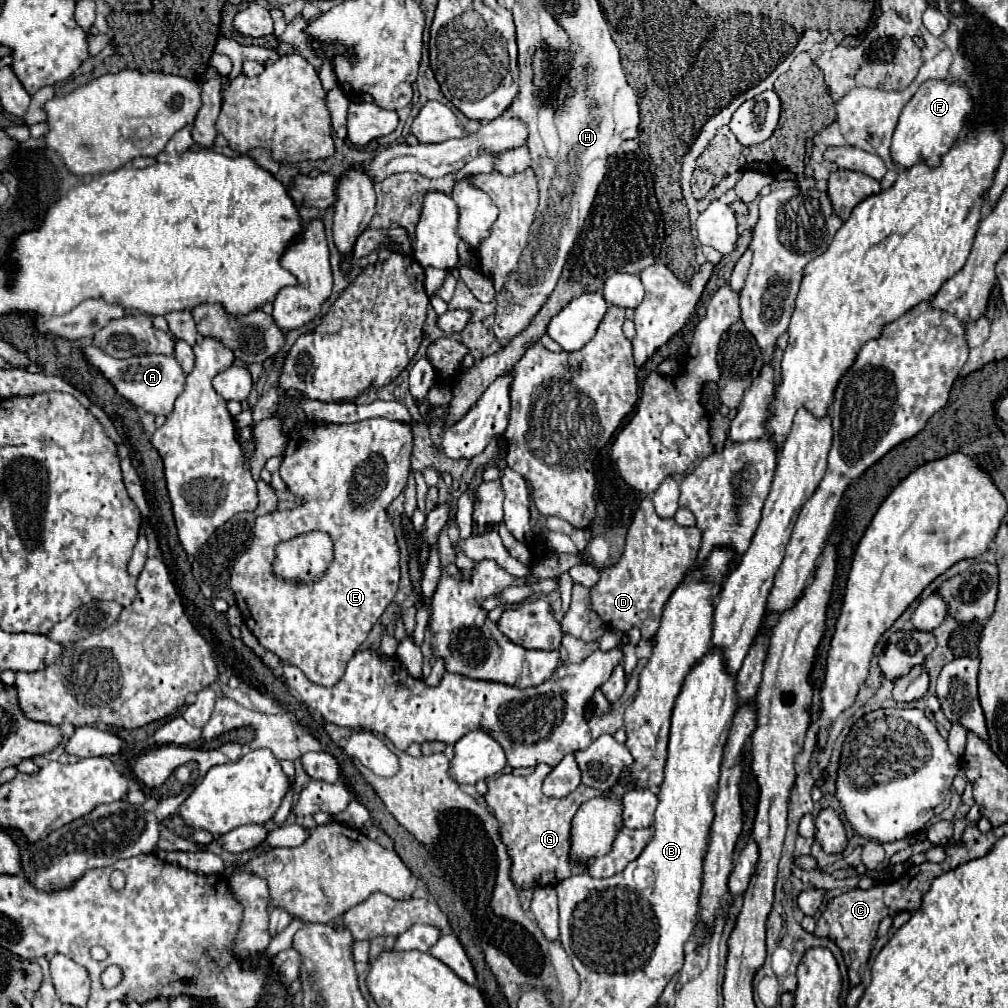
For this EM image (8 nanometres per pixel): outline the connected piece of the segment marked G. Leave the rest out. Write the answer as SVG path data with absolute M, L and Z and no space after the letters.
M539 764L529 776L503 774L495 780L487 780L489 792L485 794L485 800L499 822L499 836L511 860L509 874L519 890L555 886L557 882L587 870L587 864L571 860L571 820L587 800L609 796L603 790L579 784L577 790L565 798L549 798L541 792L541 784L551 770L553 768L547 764Z

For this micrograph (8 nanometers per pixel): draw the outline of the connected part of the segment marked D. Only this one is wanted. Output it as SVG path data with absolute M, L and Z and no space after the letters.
M643 498L639 510L633 516L633 522L627 532L627 544L621 560L601 570L601 578L591 588L591 604L607 628L617 628L627 632L637 626L643 634L643 640L649 640L657 634L665 602L671 598L673 590L683 582L687 572L697 560L701 546L701 532L685 526L677 526L675 520L663 520L655 514L653 502Z

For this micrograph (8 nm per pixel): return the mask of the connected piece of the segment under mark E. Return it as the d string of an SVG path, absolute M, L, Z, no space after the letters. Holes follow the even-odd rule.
M385 418L361 420L355 424L299 426L297 434L291 434L289 438L279 474L289 492L301 498L301 506L297 506L293 514L269 514L267 518L257 518L251 548L233 566L231 590L235 592L237 606L247 628L255 634L263 648L277 654L281 662L297 666L319 686L335 686L341 680L347 662L365 642L369 630L381 618L397 592L399 546L393 518L387 508L407 484L411 472L411 450L411 426ZM309 532L325 532L333 540L333 560L325 574L315 582L283 580L275 576L273 560L277 544Z

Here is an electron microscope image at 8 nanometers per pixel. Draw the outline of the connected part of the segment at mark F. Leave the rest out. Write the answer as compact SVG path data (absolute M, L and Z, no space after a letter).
M963 80L923 82L899 116L899 124L895 128L891 144L893 160L903 168L909 168L919 160L925 160L929 166L937 166L939 156L951 148L957 134L967 124L971 110L973 110L973 98L969 94L969 86Z

